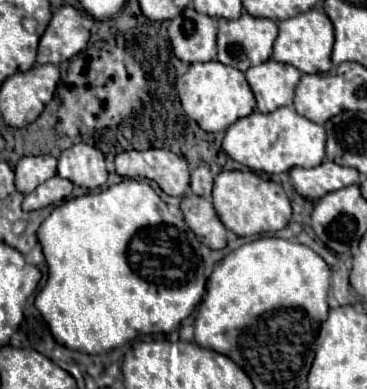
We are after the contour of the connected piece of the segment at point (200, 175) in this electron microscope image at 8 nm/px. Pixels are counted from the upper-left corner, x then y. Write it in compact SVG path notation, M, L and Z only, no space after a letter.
M197 167L191 173L191 191L195 195L201 195L205 199L211 199L211 187L213 187L213 175L207 167Z

